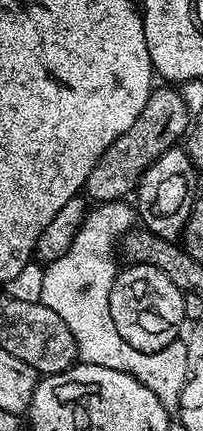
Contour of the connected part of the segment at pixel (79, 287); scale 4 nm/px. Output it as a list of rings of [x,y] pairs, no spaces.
[[[115,199],[112,203],[92,206],[79,227],[77,237],[73,237],[73,245],[69,245],[61,257],[42,268],[43,280],[39,283],[38,298],[53,309],[53,313],[57,313],[65,325],[69,325],[69,333],[73,333],[73,341],[79,350],[78,362],[105,365],[105,369],[129,373],[129,377],[141,381],[145,389],[153,389],[157,401],[161,401],[167,412],[175,413],[179,409],[181,389],[187,380],[186,342],[170,343],[160,351],[133,349],[133,345],[129,345],[129,341],[117,333],[113,313],[109,313],[109,293],[117,274],[116,244],[136,223],[137,212],[130,202]]]

